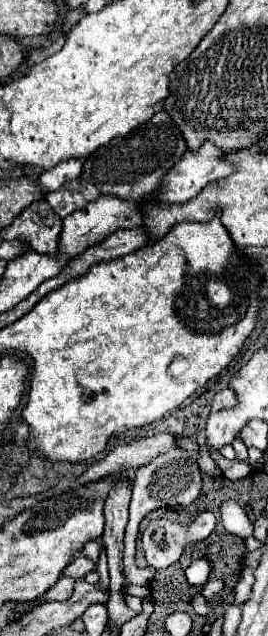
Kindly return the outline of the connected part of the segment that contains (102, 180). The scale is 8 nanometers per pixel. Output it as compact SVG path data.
M167 110L157 112L145 124L123 136L121 140L111 140L105 148L99 148L83 162L83 172L79 176L81 182L95 184L99 192L111 192L113 196L141 196L161 180L161 172L169 168L169 164L177 162L187 150L185 138L179 126L173 122Z

